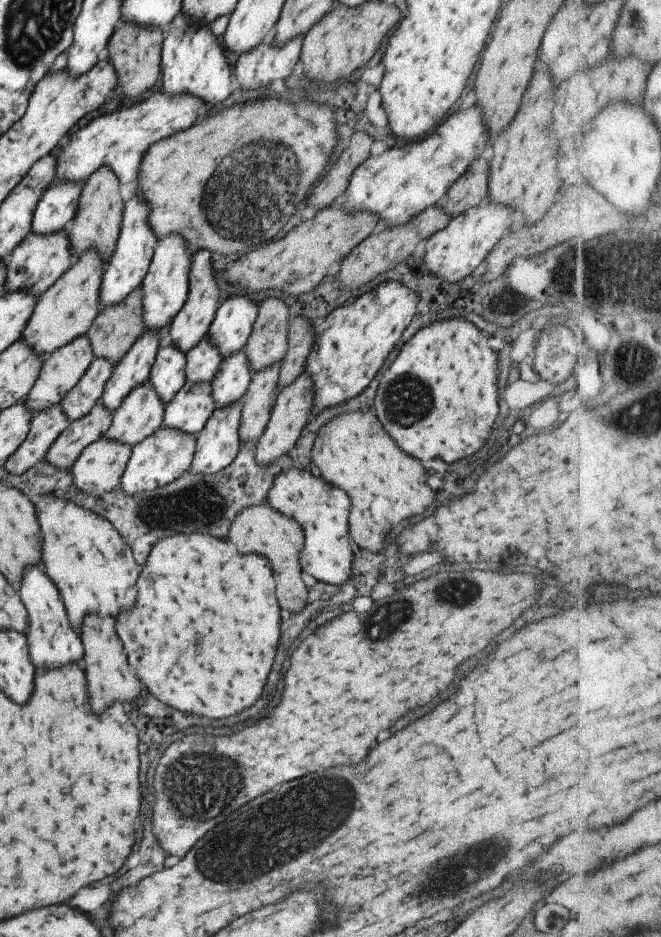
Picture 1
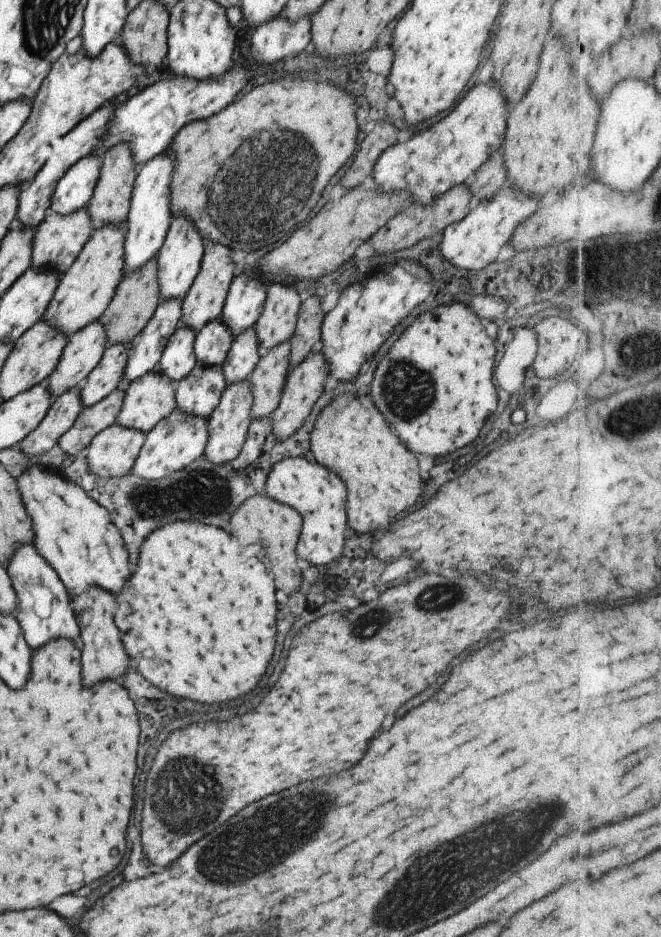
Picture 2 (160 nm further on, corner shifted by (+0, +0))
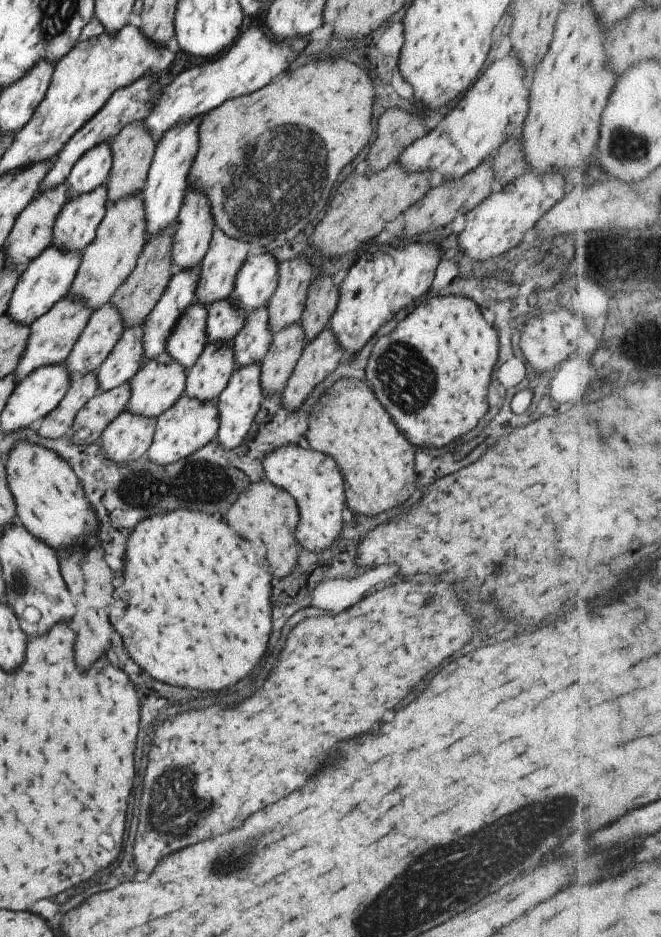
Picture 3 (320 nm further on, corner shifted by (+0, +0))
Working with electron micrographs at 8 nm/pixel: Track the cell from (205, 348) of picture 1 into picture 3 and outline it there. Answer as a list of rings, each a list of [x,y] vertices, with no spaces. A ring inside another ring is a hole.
[[[229,296],[212,302],[206,308],[207,343],[229,343],[244,323],[246,312],[234,305]]]

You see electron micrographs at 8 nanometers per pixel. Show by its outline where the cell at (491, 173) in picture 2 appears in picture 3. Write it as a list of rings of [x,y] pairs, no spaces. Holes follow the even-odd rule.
[[[505,140],[502,145],[498,146],[492,162],[494,179],[502,179],[502,183],[510,183],[522,176],[527,171],[527,164],[521,148],[519,148],[519,140]]]

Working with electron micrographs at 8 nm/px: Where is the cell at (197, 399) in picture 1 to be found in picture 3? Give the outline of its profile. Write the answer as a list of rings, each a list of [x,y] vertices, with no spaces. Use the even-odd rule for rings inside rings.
[[[231,342],[207,343],[186,372],[184,393],[200,401],[215,401],[235,369]]]

